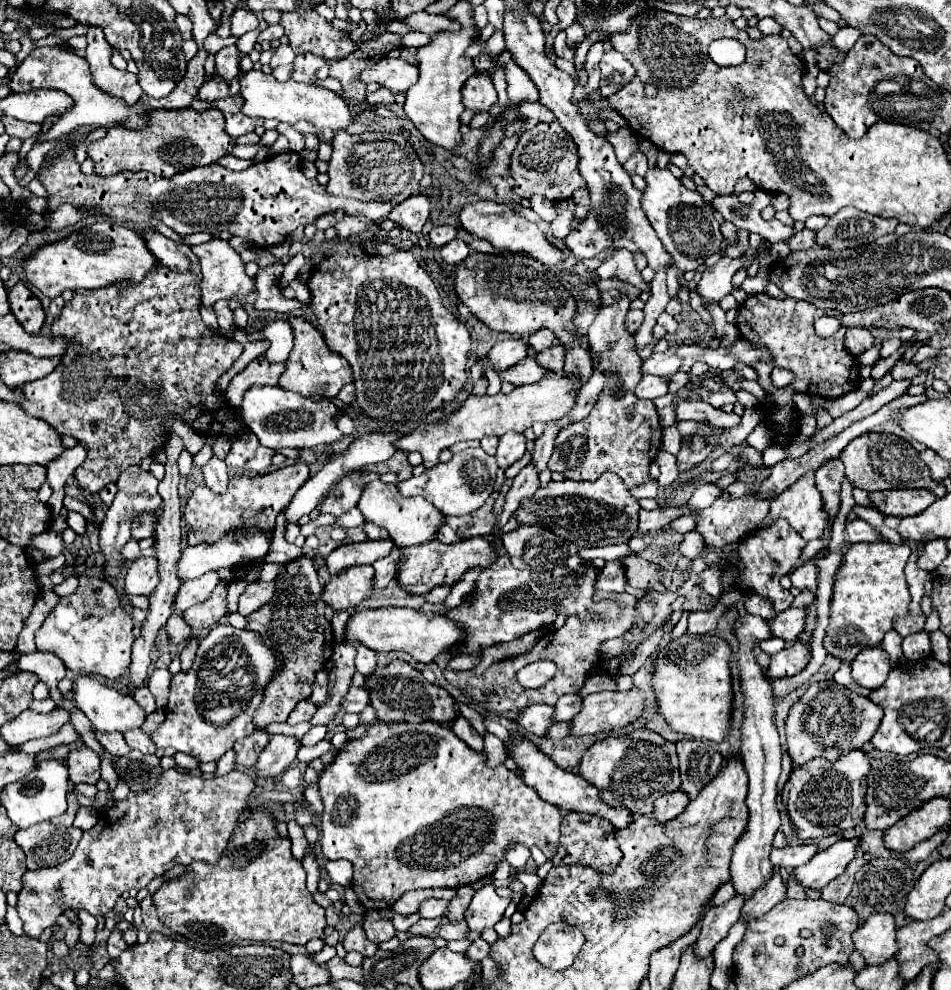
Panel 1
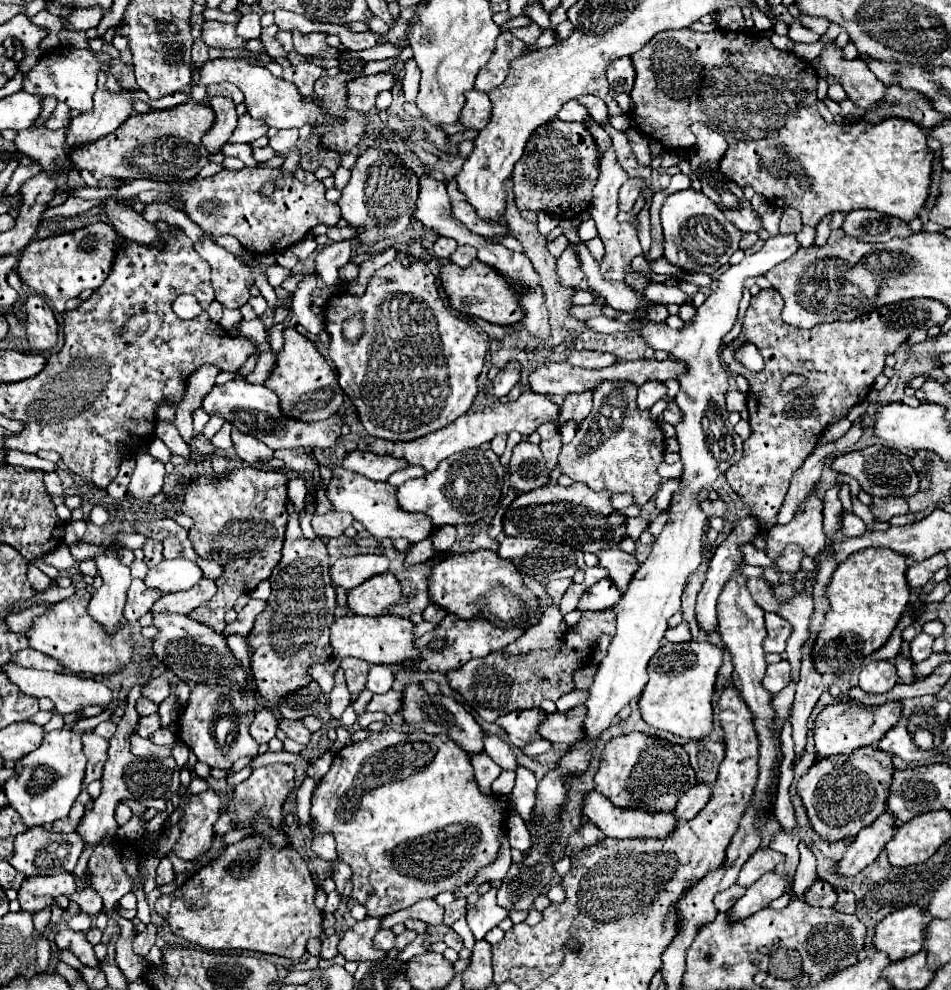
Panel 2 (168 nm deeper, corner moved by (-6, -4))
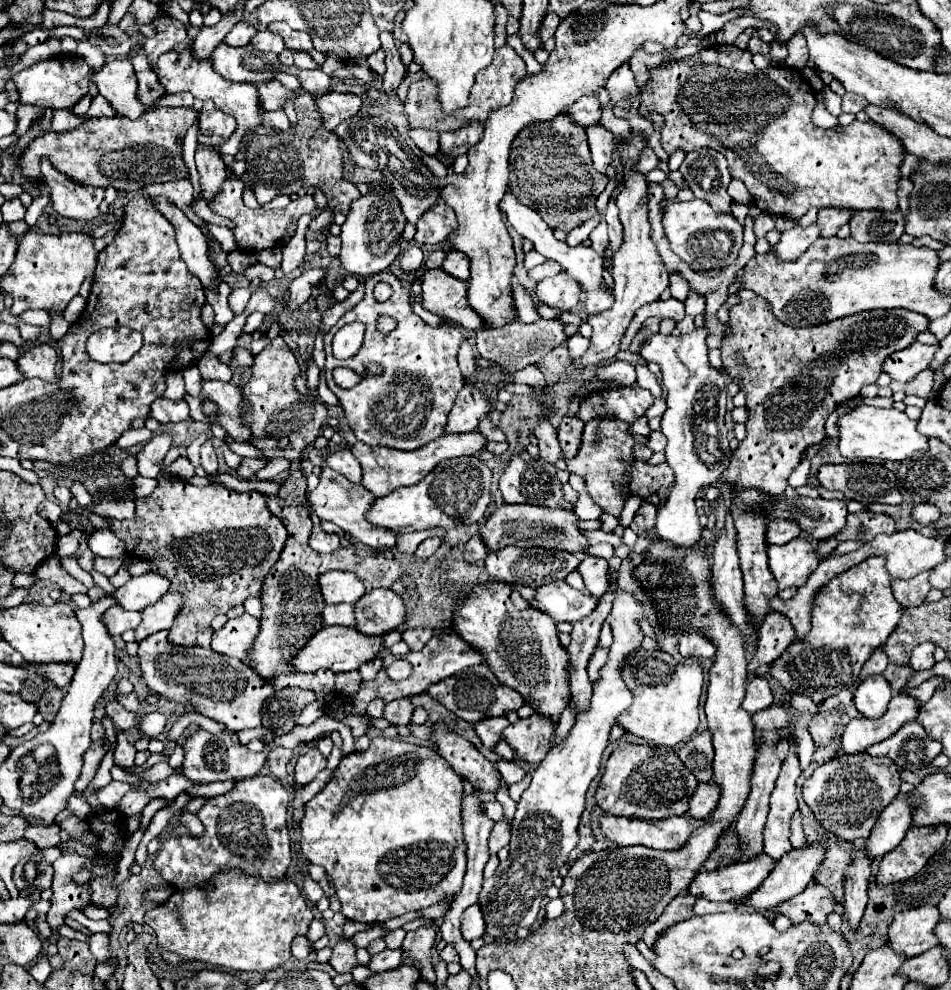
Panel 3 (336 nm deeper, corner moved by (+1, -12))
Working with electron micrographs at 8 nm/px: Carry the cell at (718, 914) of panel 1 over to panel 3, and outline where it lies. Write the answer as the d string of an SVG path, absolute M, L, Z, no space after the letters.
M821 844L787 852L771 870L771 874L763 880L763 884L749 896L747 906L757 912L765 912L779 906L781 902L791 900L795 894L803 892L803 888L813 880L813 874L821 862Z

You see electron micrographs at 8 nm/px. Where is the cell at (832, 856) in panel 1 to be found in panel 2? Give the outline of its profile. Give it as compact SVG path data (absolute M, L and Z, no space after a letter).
M882 814L878 816L878 820L874 820L874 824L862 828L854 842L850 842L842 860L838 862L836 872L842 876L856 876L858 872L862 872L878 858L888 840L892 840L896 826L898 822L890 814Z

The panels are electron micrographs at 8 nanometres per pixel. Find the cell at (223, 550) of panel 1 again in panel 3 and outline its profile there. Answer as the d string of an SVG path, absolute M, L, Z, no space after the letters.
M145 572L141 576L133 576L125 586L117 588L113 596L119 600L119 606L129 610L143 610L155 602L159 602L171 588L171 580L159 576L157 572Z

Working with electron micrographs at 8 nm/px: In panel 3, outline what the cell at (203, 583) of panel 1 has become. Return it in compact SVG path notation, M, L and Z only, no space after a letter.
M169 592L167 596L163 596L163 600L159 600L159 604L147 606L141 612L143 620L141 620L139 628L135 630L137 642L151 636L153 632L169 630L175 622L175 616L181 612L183 604L185 604L185 594L183 592Z

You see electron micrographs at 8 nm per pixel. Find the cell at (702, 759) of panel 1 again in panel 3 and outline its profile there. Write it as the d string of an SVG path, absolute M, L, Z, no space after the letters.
M703 732L691 738L679 752L679 760L693 772L699 782L709 782L713 778L713 744L711 734Z

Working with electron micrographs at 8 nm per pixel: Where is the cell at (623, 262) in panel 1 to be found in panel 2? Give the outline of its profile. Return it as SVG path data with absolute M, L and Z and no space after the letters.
M652 282L646 290L644 290L644 296L652 302L660 302L660 304L686 304L688 302L688 296L678 288L678 286L664 286L664 284L658 284L658 282Z

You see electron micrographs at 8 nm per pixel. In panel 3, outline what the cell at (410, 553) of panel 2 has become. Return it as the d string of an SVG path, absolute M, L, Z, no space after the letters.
M427 538L425 542L421 542L421 544L419 544L419 548L417 548L415 556L417 556L417 558L421 558L421 560L427 560L429 556L433 556L433 554L437 552L437 548L441 546L441 542L443 542L443 538Z

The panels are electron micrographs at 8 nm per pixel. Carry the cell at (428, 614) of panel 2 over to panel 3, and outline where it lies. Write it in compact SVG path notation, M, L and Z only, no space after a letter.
M431 626L407 628L407 630L403 632L403 640L409 644L411 650L421 650L421 648L431 640L433 634L435 634L435 628L431 628Z

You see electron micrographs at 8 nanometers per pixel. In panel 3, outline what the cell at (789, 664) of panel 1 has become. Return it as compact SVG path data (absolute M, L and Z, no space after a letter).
M755 676L747 684L747 694L745 694L745 700L743 700L743 708L749 714L755 714L755 712L767 708L769 704L773 704L773 688L771 688L771 682L767 678Z

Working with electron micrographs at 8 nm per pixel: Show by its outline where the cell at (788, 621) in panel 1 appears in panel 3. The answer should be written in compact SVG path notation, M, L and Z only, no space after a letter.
M769 612L759 626L759 648L757 654L749 660L747 670L755 672L755 668L761 664L773 664L773 660L785 652L793 638L795 630L791 628L791 622L779 612Z

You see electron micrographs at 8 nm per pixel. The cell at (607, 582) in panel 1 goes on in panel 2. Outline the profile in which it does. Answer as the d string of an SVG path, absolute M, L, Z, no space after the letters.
M604 578L598 584L590 586L582 594L582 598L580 598L580 602L578 602L576 608L580 612L584 612L584 610L596 610L596 612L600 612L600 610L612 608L618 600L620 600L620 590L608 578Z

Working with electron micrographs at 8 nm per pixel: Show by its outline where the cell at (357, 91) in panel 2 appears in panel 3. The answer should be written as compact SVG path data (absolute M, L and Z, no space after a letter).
M327 92L317 98L321 116L327 130L333 130L339 122L355 116L363 104L363 98L349 92Z

